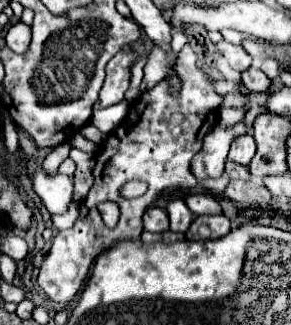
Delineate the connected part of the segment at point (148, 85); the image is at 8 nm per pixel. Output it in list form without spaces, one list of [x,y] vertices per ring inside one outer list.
[[[153,46],[148,61],[144,66],[144,77],[140,85],[142,92],[152,89],[167,76],[172,66],[171,60],[171,57],[167,53],[154,53]]]

